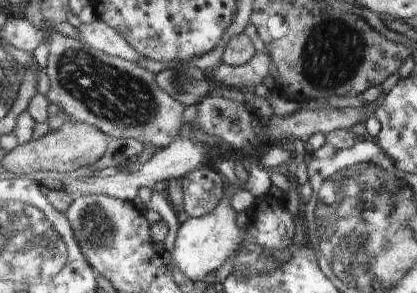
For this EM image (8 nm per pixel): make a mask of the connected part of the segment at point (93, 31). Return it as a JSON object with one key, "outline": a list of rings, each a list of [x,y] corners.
{"outline":[[[101,20],[92,24],[83,23],[81,26],[77,26],[76,29],[79,40],[101,52],[107,53],[109,56],[119,57],[134,63],[138,63],[145,58],[135,48],[131,48],[117,30],[113,30],[111,26]]]}

